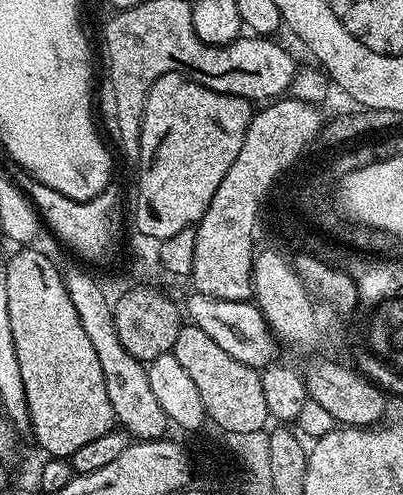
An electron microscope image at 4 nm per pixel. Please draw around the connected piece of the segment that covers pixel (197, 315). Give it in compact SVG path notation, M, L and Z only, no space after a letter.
M199 291L192 293L186 304L183 304L183 312L191 319L192 327L203 330L211 342L215 342L226 354L231 354L235 362L243 362L243 366L251 366L258 370L264 370L274 363L277 356L277 344L275 333L269 323L258 311L256 303L249 300L216 300L205 296Z

